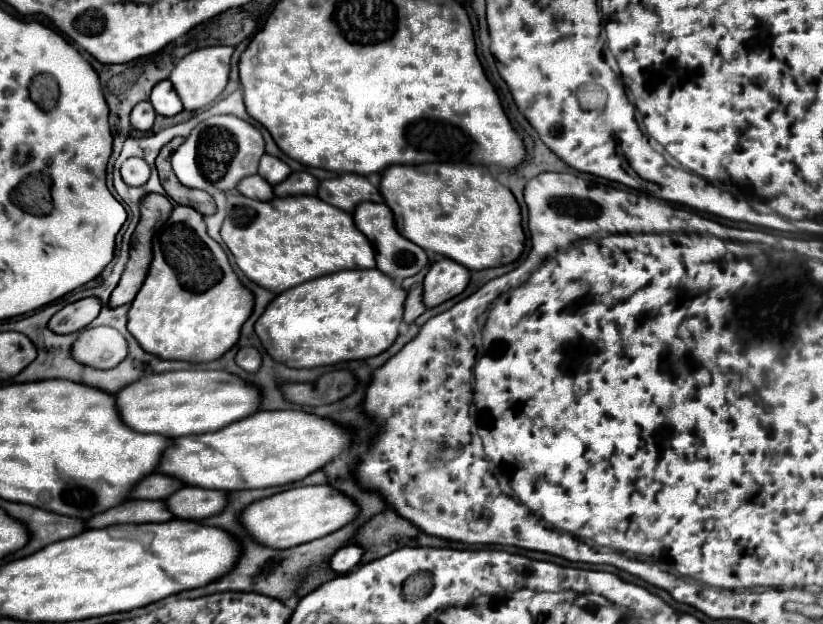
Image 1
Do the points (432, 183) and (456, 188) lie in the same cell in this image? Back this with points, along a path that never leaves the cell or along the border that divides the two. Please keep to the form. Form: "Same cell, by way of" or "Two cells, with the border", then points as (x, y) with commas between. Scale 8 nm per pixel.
Same cell, by way of (444, 187)

